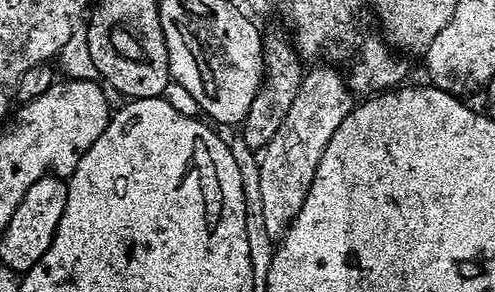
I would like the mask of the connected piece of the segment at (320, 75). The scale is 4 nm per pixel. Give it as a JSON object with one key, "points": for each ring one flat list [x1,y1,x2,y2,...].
{"points":[[314,68,302,77,300,90,296,90,296,99,280,122,280,130,272,134,272,142,261,149,258,160,258,200,256,206,264,214,264,227,268,234,281,238,292,226,308,190,316,178,316,166,332,138,336,126,344,122,356,107,356,100,347,81,334,68]]}

